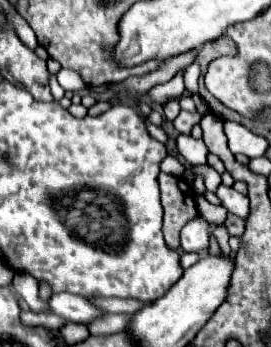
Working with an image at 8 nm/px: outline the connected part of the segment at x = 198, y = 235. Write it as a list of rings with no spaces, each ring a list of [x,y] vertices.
[[[195,216],[181,230],[181,250],[183,252],[205,252],[209,248],[211,224],[203,216]]]

